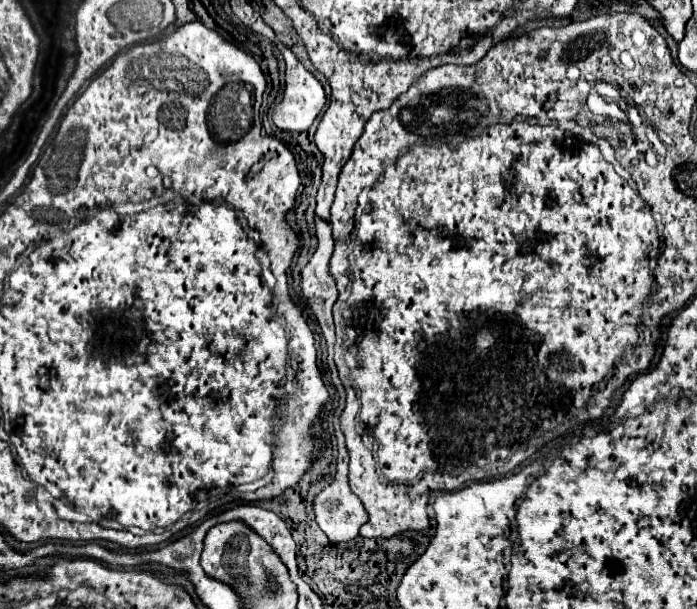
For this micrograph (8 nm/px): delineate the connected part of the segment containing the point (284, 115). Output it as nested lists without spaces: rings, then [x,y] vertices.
[[[278,42],[278,50],[282,52],[284,60],[286,60],[286,90],[284,90],[284,98],[280,102],[280,106],[274,110],[272,118],[274,118],[274,124],[280,128],[280,130],[288,130],[288,132],[304,132],[312,126],[312,122],[316,120],[316,116],[320,114],[320,110],[324,108],[324,102],[326,102],[326,94],[324,94],[324,88],[322,84],[314,78],[314,74],[310,74],[302,62],[294,56],[292,50],[288,50],[282,42]]]

